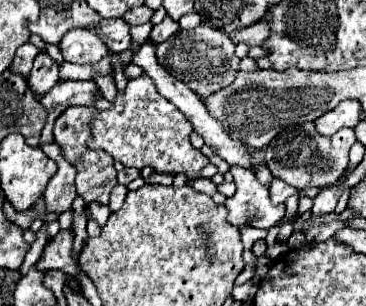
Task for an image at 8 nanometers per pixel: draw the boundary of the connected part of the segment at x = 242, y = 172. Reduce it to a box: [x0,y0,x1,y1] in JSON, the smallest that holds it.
[225,167,285,227]

